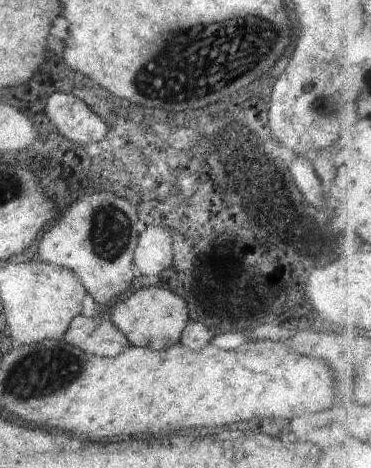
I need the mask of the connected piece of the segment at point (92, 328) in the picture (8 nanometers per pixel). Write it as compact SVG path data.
M76 315L71 320L64 340L85 353L99 357L115 357L129 347L129 340L110 322L100 315L87 318Z

